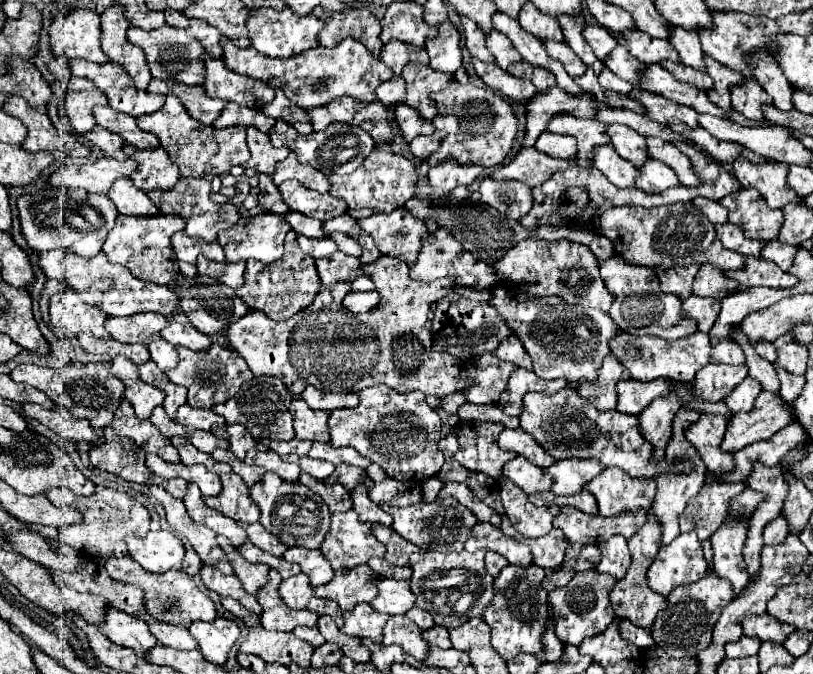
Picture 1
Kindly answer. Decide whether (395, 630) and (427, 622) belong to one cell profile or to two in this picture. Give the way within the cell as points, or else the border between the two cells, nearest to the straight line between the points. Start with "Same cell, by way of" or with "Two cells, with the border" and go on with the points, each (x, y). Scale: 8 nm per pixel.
Two cells, with the border (406, 615), (407, 618), (409, 618), (409, 620), (412, 620), (422, 631)

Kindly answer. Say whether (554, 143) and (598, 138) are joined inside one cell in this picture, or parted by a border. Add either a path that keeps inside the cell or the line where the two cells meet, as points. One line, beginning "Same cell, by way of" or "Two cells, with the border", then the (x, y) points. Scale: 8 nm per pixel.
Two cells, with the border (547, 131), (557, 134), (564, 134), (568, 137), (573, 137), (576, 140), (577, 145), (577, 151), (574, 158)

